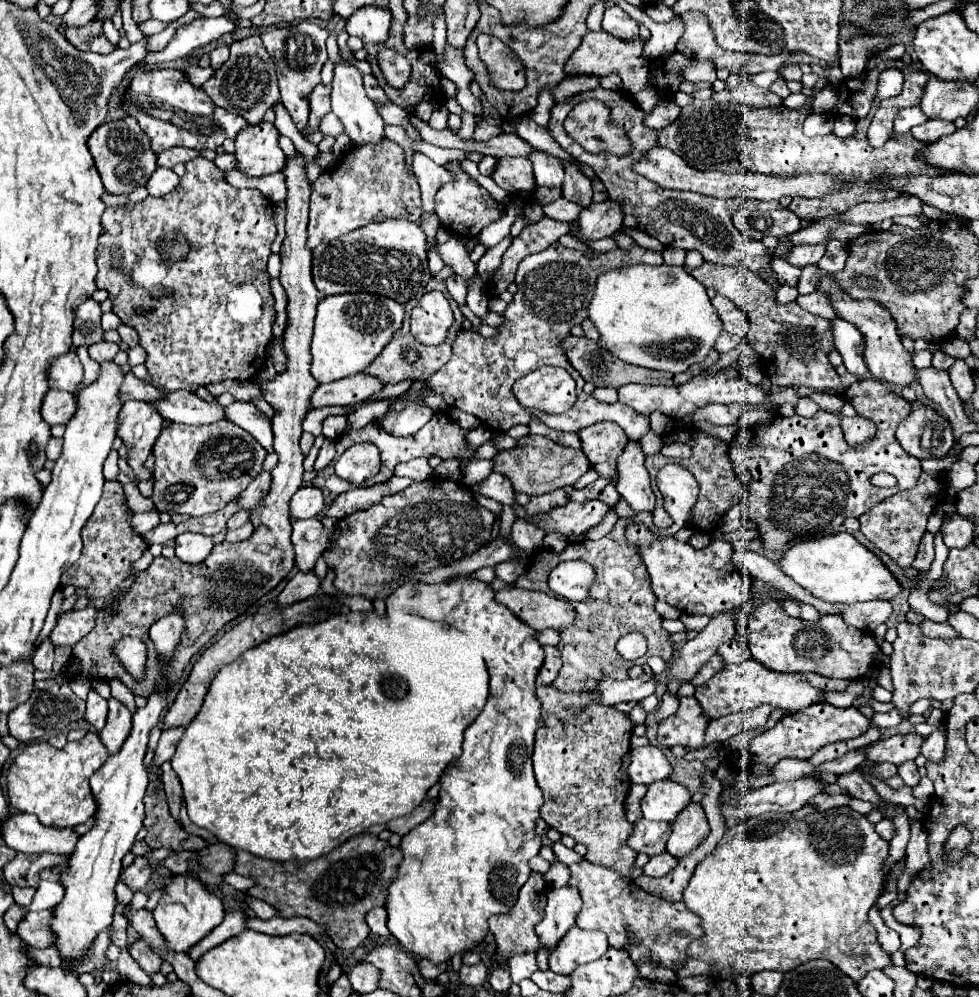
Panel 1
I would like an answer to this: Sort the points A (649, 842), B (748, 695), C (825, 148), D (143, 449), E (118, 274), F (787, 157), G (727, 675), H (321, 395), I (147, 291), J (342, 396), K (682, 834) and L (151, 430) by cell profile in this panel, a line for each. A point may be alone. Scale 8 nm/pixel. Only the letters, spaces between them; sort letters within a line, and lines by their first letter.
A
B G
C F
D L
E I
H J
K

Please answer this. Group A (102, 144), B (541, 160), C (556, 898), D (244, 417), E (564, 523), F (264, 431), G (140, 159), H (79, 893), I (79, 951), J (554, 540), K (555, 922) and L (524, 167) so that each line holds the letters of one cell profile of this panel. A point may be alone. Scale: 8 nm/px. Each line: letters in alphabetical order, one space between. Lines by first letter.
A G
B
C K
D F
E
H I
J
L

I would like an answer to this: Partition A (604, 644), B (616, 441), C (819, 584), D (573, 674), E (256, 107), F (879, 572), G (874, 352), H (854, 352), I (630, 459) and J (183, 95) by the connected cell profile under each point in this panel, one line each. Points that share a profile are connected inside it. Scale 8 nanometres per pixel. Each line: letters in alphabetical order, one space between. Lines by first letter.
A D
B
C F
E
G
H
I
J

